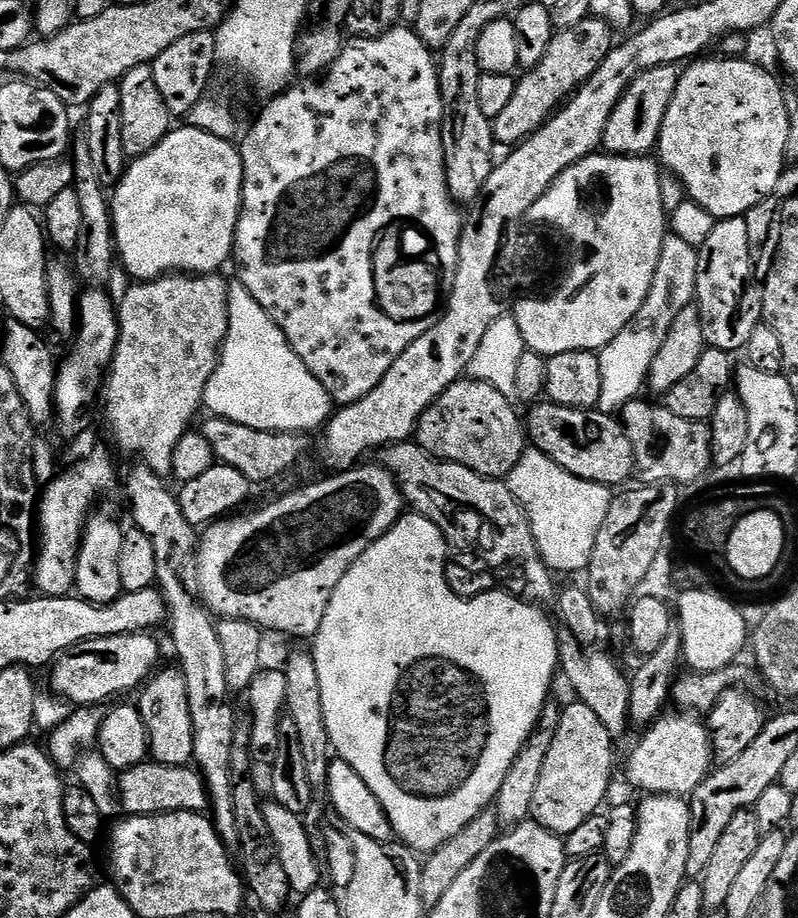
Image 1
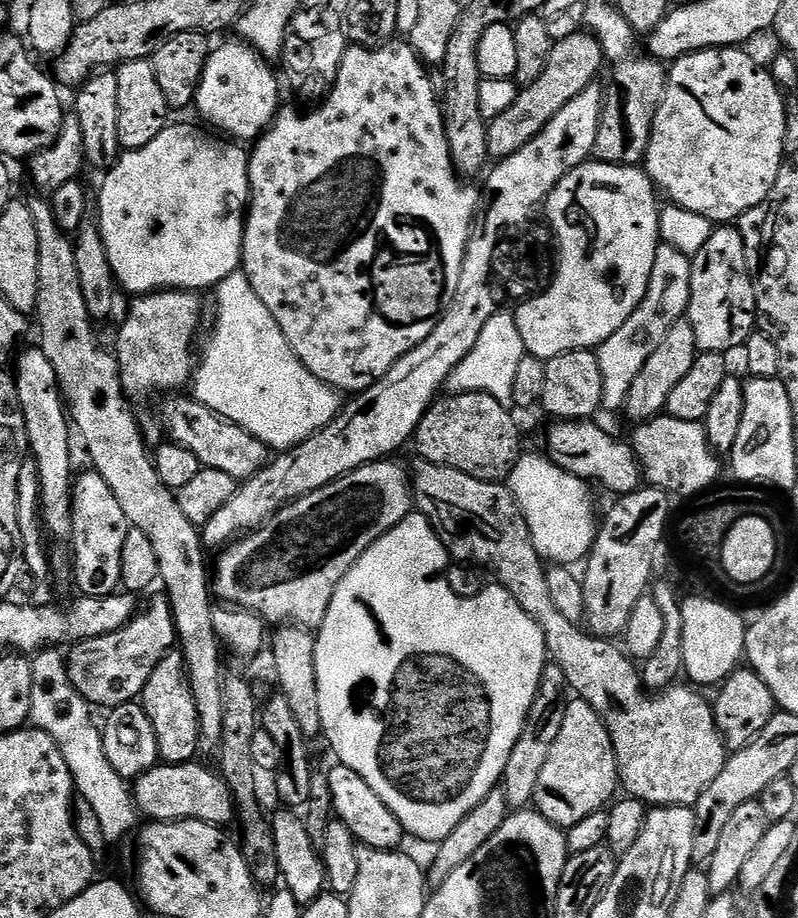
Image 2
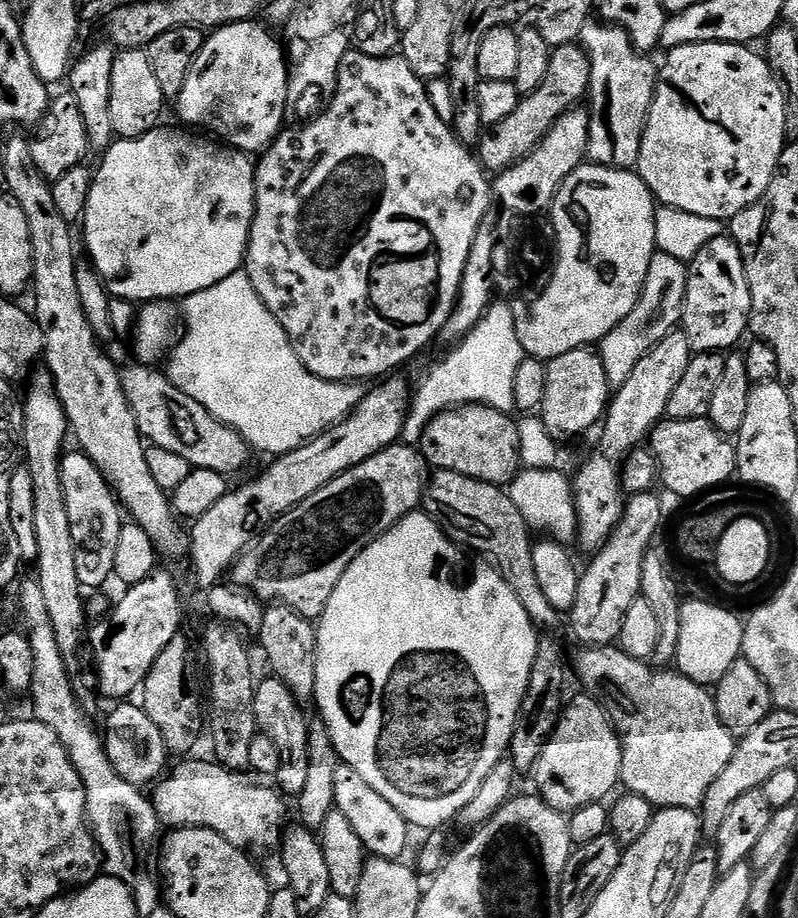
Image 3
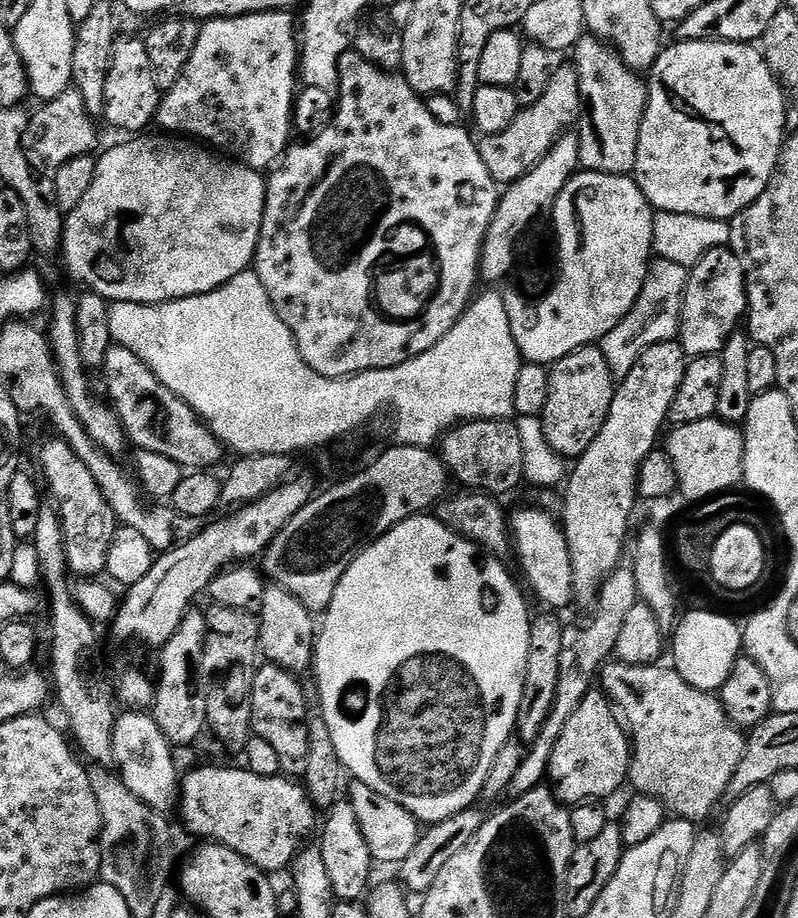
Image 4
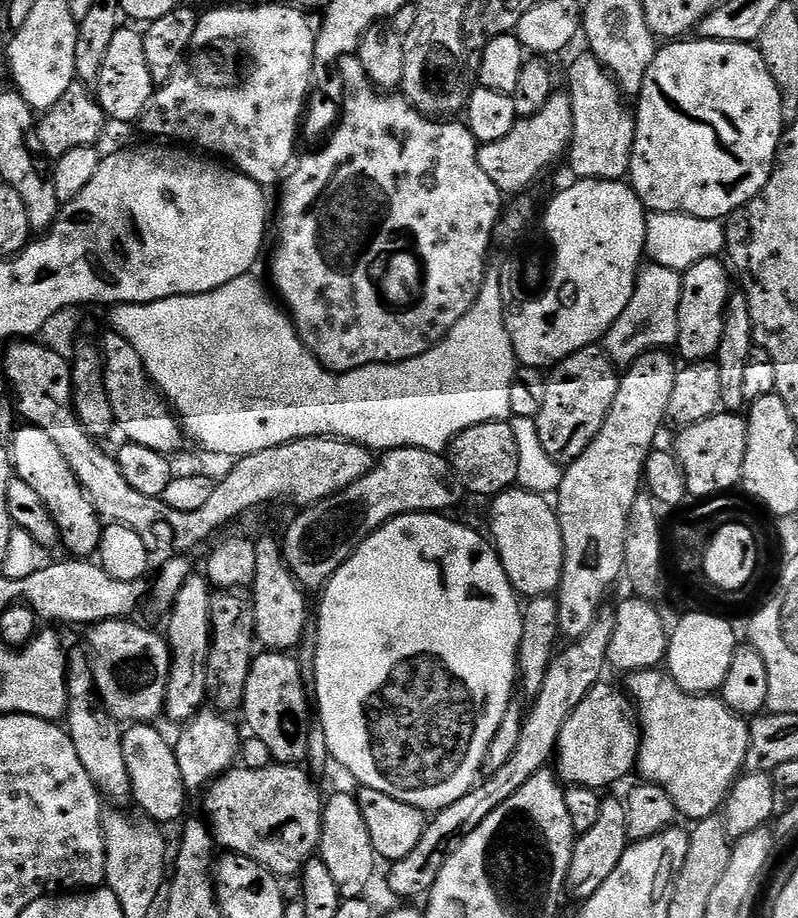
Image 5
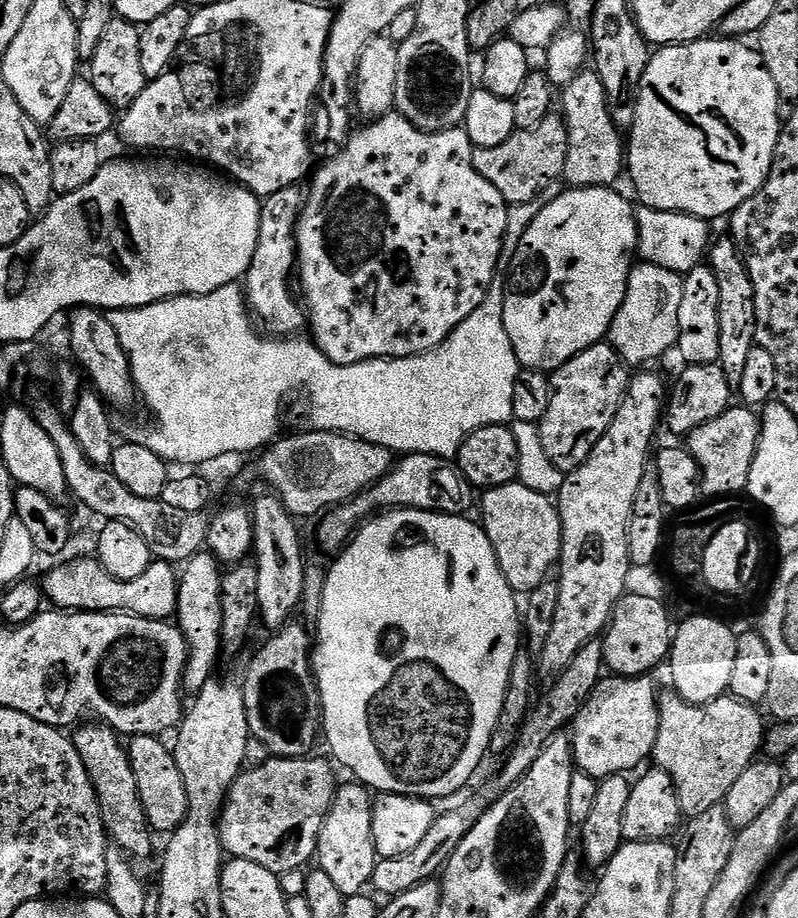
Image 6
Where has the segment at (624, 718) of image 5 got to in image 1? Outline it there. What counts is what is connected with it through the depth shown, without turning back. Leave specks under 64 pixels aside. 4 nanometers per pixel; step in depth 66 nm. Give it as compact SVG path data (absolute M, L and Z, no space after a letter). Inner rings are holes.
M579 702L564 704L558 718L558 734L554 734L554 742L546 753L546 762L542 766L542 775L538 778L538 786L534 786L534 802L531 819L561 838L570 834L570 830L582 826L586 818L597 815L608 796L608 787L612 784L612 744L614 737L602 726L602 721L590 706Z

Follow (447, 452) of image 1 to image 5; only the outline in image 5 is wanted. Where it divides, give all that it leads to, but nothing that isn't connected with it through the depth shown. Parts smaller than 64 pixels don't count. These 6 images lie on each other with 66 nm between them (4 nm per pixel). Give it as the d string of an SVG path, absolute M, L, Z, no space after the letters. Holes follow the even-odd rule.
M501 419L494 422L482 422L462 430L450 445L450 463L461 484L469 493L491 498L507 488L513 487L518 478L518 442L514 442L514 430L511 423Z

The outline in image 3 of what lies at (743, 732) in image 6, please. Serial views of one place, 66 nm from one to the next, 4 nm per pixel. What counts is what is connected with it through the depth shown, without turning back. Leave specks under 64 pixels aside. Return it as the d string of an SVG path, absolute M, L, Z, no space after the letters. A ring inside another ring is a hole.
M618 646L607 648L584 648L574 664L574 676L580 679L585 693L593 696L608 713L613 728L620 738L622 766L620 784L628 792L646 798L653 809L691 808L699 809L706 798L706 792L718 779L718 774L726 770L726 762L734 754L737 737L722 726L713 693L705 685L696 684L690 678L680 675L676 670L654 670L651 663L630 658Z

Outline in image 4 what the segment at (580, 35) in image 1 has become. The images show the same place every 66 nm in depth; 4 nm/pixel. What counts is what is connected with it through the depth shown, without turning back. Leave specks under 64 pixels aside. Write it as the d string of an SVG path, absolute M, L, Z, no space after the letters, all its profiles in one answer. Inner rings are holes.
M557 67L550 74L550 82L546 86L546 94L534 102L534 106L521 108L519 114L498 134L480 136L478 147L482 162L486 162L486 170L490 170L492 177L496 179L497 185L507 186L512 184L522 174L526 174L552 147L558 142L560 136L569 131L572 123L575 125L582 116L582 105L580 103L580 87L575 67Z

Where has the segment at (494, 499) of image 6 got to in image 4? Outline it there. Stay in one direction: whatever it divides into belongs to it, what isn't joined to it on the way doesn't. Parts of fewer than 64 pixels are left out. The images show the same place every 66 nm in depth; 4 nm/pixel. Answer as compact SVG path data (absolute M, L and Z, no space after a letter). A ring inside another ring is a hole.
M520 508L510 516L511 547L520 563L527 591L537 596L548 610L560 610L573 603L574 570L570 566L570 550L559 519L547 516L540 508Z

